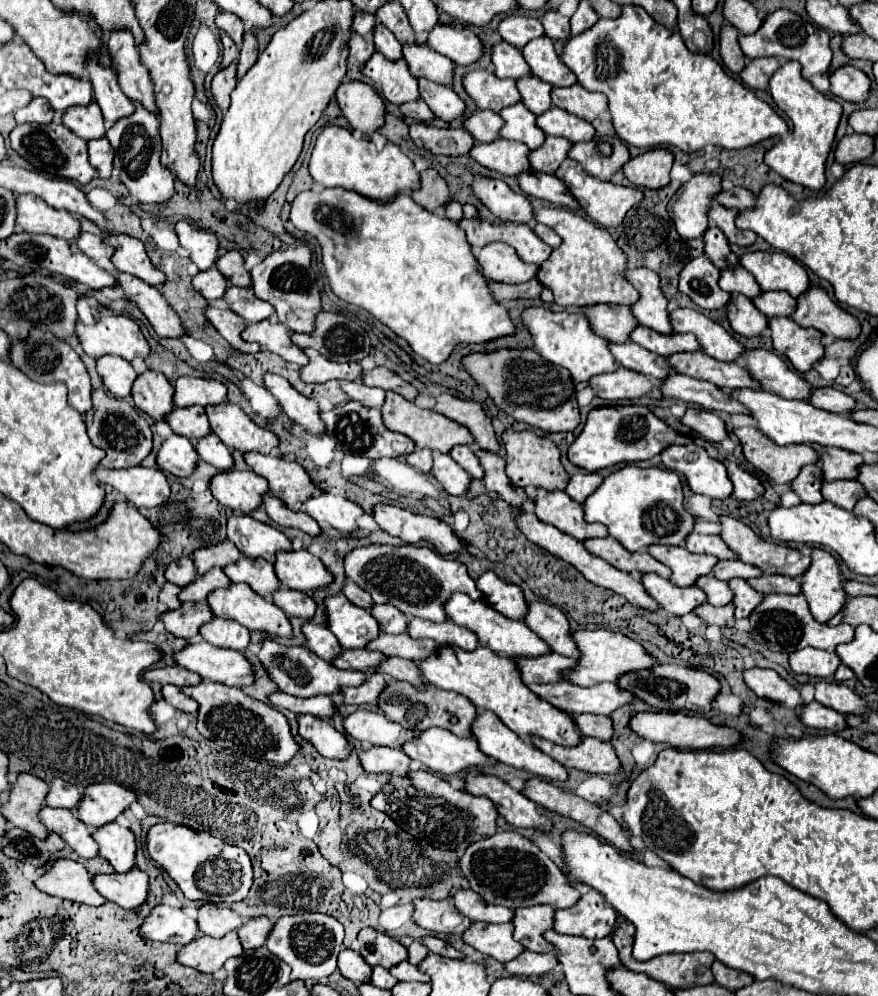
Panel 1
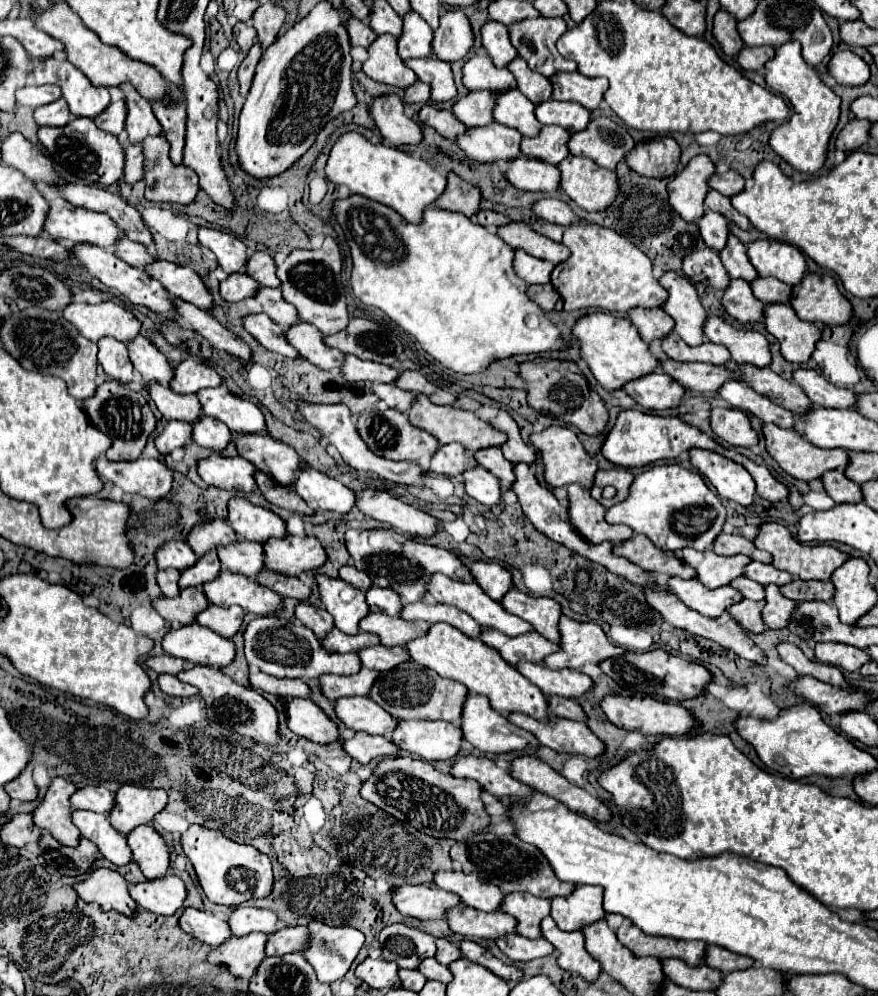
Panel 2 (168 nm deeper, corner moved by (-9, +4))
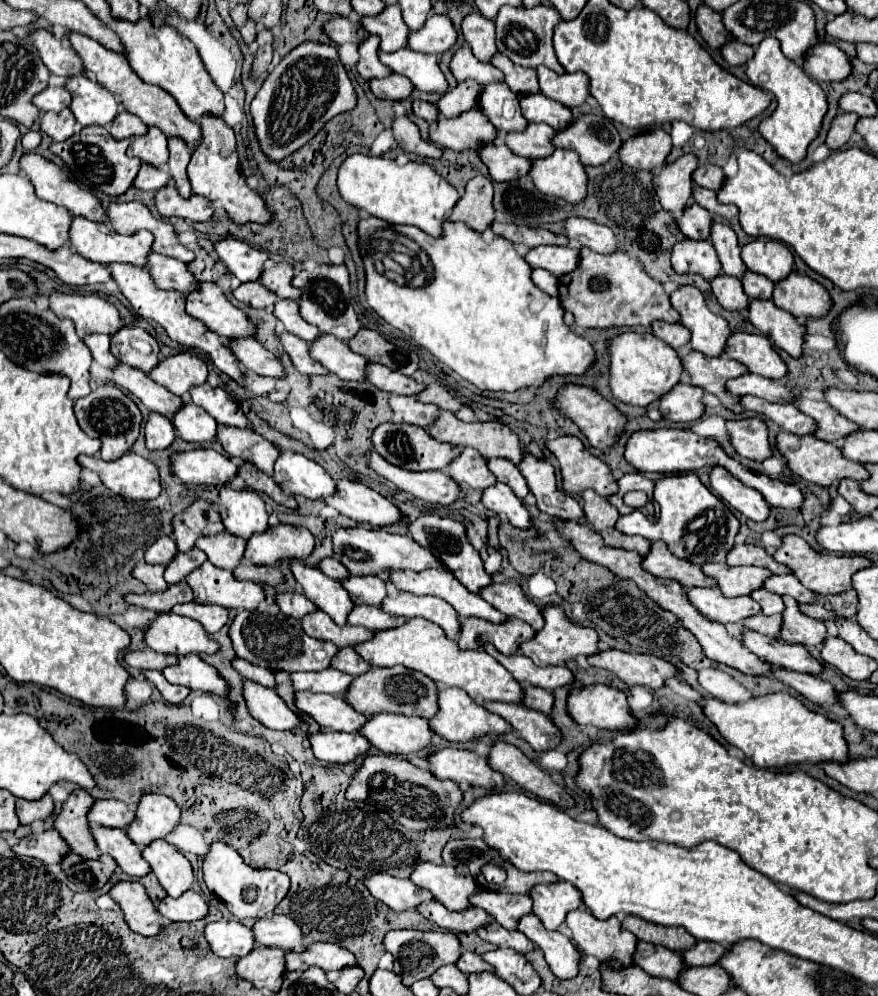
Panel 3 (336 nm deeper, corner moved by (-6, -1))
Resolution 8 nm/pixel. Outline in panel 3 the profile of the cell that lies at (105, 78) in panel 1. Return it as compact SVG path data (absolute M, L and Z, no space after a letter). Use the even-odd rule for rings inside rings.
M148 126L148 132L144 136L132 136L130 138L128 152L130 152L130 156L136 156L142 162L148 162L152 166L164 164L168 160L166 136L160 128Z

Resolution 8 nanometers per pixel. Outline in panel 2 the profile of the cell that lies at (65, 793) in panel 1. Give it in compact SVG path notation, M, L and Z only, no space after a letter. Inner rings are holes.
M83 787L71 797L73 809L85 809L93 813L109 813L113 807L113 793L105 787Z

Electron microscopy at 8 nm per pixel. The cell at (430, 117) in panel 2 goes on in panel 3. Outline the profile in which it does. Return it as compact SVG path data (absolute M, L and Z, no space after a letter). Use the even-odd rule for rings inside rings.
M416 100L414 102L414 114L416 116L420 116L420 118L424 118L428 124L434 124L434 120L438 122L438 108L436 106L432 106L432 104L428 104L428 102L422 102L422 100Z

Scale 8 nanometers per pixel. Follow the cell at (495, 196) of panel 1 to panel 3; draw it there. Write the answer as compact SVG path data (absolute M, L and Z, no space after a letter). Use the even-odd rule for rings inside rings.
M570 216L564 220L564 230L566 230L568 238L576 238L582 246L588 246L594 252L606 254L606 252L614 252L618 248L610 228L594 224L588 218Z

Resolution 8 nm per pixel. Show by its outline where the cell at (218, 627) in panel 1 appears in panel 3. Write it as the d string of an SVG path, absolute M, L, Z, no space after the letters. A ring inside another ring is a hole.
M190 602L190 604L176 604L172 608L172 612L180 614L180 616L188 616L192 620L198 620L206 628L208 634L216 634L228 622L228 608L224 608L224 606Z

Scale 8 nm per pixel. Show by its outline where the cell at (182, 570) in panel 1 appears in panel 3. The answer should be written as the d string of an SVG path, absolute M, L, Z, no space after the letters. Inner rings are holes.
M160 536L146 552L144 560L146 564L170 564L174 560L174 556L178 554L176 542L170 536Z

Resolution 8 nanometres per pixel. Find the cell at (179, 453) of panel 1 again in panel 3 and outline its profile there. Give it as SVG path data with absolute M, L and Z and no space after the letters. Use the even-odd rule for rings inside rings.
M150 414L146 422L146 448L148 450L166 450L176 440L176 428L168 416Z

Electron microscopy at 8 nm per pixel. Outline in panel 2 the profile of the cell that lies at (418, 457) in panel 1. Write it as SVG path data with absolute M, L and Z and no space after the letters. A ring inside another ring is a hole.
M461 443L441 445L431 459L431 471L447 477L457 477L473 467L477 467L477 461L473 459L473 453L469 453Z

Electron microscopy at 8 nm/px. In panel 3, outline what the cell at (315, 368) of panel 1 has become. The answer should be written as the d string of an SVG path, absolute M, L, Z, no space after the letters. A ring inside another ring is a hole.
M382 364L366 366L366 382L374 384L376 388L382 388L386 392L392 392L392 394L396 392L396 394L404 394L404 396L414 396L418 390L424 388L424 384L418 384L410 376L394 372Z

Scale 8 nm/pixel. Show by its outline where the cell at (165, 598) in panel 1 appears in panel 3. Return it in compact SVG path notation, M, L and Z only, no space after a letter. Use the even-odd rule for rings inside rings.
M140 560L132 570L132 576L144 582L150 592L166 592L168 584L164 580L164 570L166 570L164 566L150 566L144 560Z

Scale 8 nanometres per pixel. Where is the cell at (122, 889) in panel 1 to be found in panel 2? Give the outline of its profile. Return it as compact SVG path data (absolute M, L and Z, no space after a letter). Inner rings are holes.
M177 875L165 879L153 879L131 887L131 897L143 911L157 915L173 915L187 899L185 883Z

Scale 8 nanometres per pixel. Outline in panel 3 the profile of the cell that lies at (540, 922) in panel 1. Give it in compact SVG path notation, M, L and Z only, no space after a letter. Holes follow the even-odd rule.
M480 888L474 894L474 900L470 900L474 906L486 910L496 918L500 926L506 930L516 930L522 916L532 914L532 898L530 896L518 896L518 894L502 894Z

